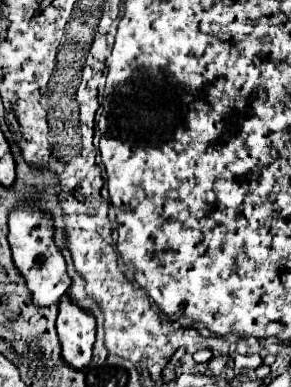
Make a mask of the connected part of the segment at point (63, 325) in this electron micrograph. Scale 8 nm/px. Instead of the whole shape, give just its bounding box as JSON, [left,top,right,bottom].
[56,295,96,371]

